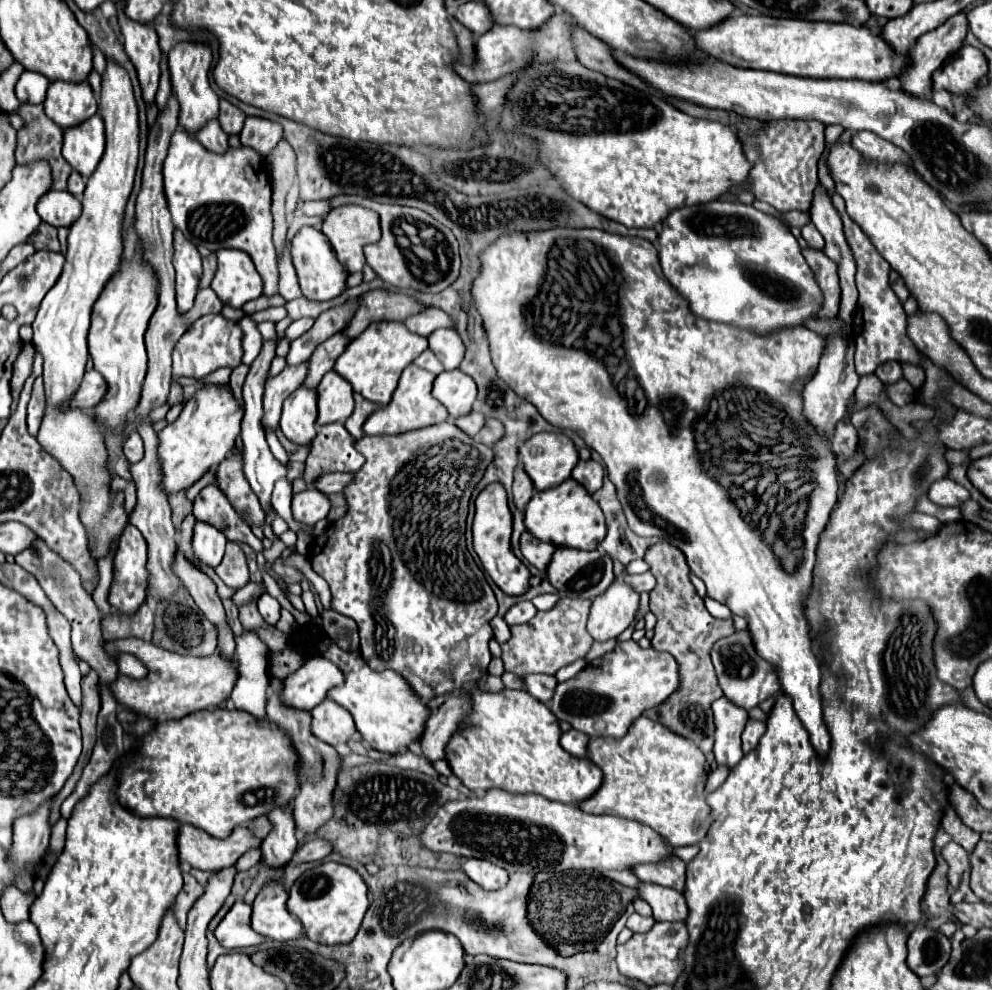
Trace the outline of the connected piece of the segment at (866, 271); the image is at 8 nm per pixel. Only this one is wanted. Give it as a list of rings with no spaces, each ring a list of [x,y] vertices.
[[[843,216],[843,232],[857,264],[855,286],[859,290],[859,302],[857,302],[857,314],[853,320],[857,374],[861,376],[873,374],[875,368],[887,360],[901,360],[901,362],[911,362],[919,366],[921,364],[919,350],[907,338],[907,314],[903,310],[901,300],[895,296],[895,292],[889,286],[889,272],[891,272],[889,262],[879,254],[879,250],[869,240],[869,236],[849,216]]]

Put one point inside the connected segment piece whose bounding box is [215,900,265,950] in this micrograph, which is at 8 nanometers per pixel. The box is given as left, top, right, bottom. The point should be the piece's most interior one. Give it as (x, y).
(235, 931)

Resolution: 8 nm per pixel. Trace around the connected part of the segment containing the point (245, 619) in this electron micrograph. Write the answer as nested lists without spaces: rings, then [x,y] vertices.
[[[256,601],[239,608],[239,620],[246,630],[254,627],[269,626],[260,615]]]

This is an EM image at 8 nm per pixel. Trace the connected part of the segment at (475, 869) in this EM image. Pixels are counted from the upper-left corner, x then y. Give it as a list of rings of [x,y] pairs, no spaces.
[[[465,860],[463,862],[463,872],[473,880],[477,882],[481,888],[485,890],[499,890],[507,884],[509,876],[507,876],[507,870],[505,868],[499,868],[487,860]]]

